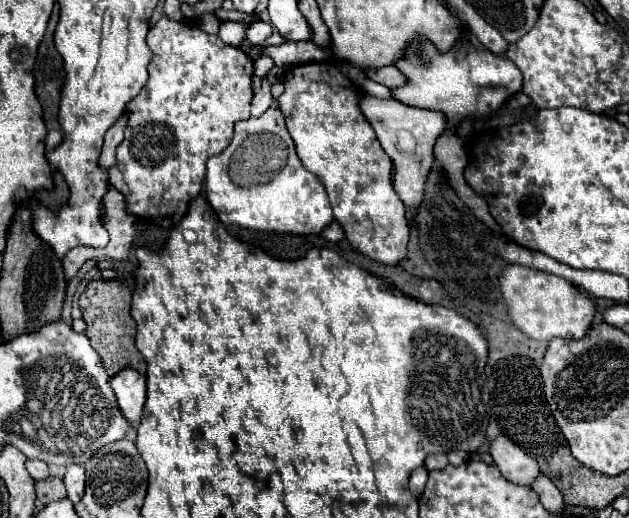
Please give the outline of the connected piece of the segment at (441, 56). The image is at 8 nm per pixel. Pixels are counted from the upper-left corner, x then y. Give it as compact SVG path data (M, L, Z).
M469 32L447 53L441 53L433 43L415 45L405 51L405 57L395 61L395 67L407 77L403 87L393 87L391 97L407 107L441 111L447 117L449 129L459 127L465 117L485 117L499 111L517 91L521 91L521 71L505 55L493 55L477 37Z

